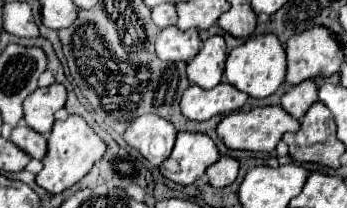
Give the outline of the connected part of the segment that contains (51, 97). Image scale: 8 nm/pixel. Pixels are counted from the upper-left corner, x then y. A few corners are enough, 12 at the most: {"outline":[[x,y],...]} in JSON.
{"outline":[[51,84],[29,94],[23,120],[47,136],[67,90]]}

